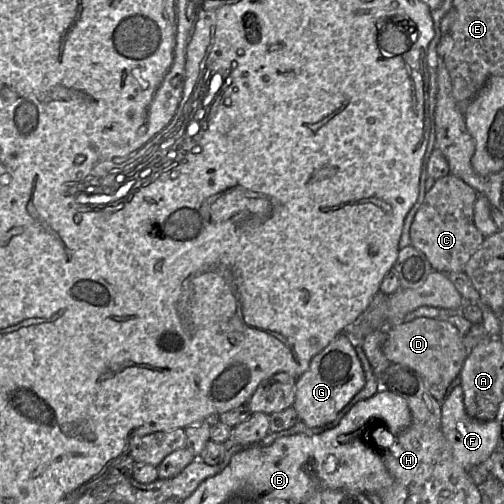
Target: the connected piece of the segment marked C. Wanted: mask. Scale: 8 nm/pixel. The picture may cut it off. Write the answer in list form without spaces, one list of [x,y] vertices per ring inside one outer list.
[[[448,174],[436,180],[410,226],[411,245],[421,251],[433,270],[451,273],[463,272],[484,236],[474,224],[473,212],[478,193],[460,178]]]

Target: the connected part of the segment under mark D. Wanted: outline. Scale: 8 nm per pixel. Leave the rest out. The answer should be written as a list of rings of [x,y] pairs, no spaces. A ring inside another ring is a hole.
[[[420,317],[386,329],[388,337],[383,347],[385,357],[391,363],[408,366],[417,372],[431,395],[442,402],[446,398],[446,389],[460,375],[468,356],[462,343],[464,335],[454,325],[439,318]]]

